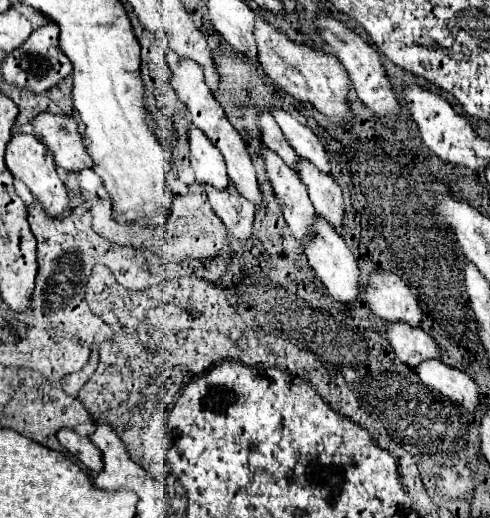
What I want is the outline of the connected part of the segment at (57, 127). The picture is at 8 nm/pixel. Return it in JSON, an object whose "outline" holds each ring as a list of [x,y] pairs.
{"outline":[[[42,112],[34,120],[34,134],[44,140],[52,150],[56,164],[68,172],[80,172],[82,168],[92,168],[94,162],[86,154],[86,146],[78,132],[78,124],[68,114]]]}

